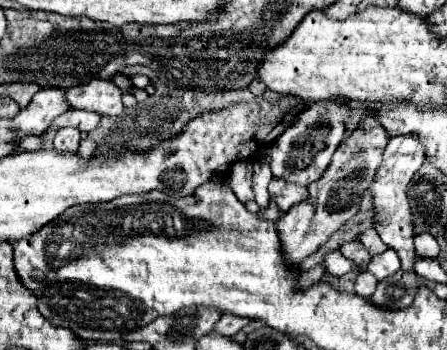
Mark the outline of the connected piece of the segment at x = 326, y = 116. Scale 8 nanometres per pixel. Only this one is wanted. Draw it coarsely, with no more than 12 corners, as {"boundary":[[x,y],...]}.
{"boundary":[[346,109],[298,117],[274,149],[272,177],[318,181],[344,137]]}

